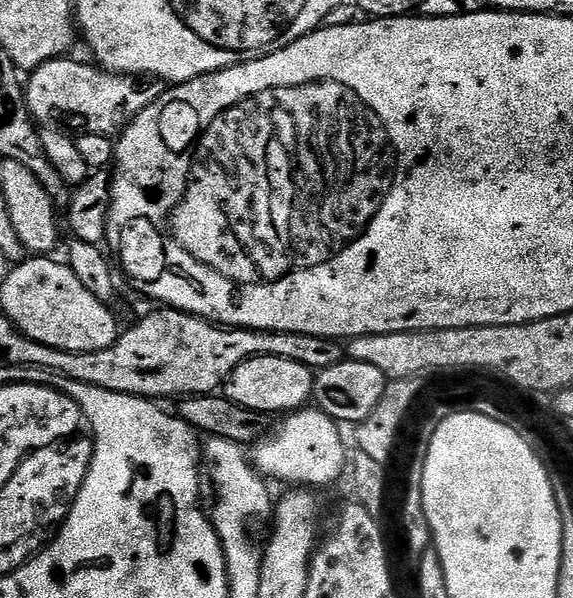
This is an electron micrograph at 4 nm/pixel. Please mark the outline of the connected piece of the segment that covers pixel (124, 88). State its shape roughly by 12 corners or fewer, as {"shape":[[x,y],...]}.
{"shape":[[44,62],[25,81],[39,125],[114,138],[149,79]]}

